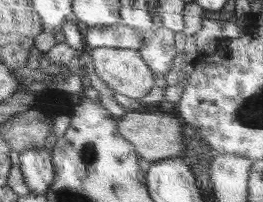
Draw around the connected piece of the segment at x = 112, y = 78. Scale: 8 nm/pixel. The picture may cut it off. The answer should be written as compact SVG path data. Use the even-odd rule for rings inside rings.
M133 48L87 49L94 60L94 71L115 95L142 98L154 88L156 75Z

